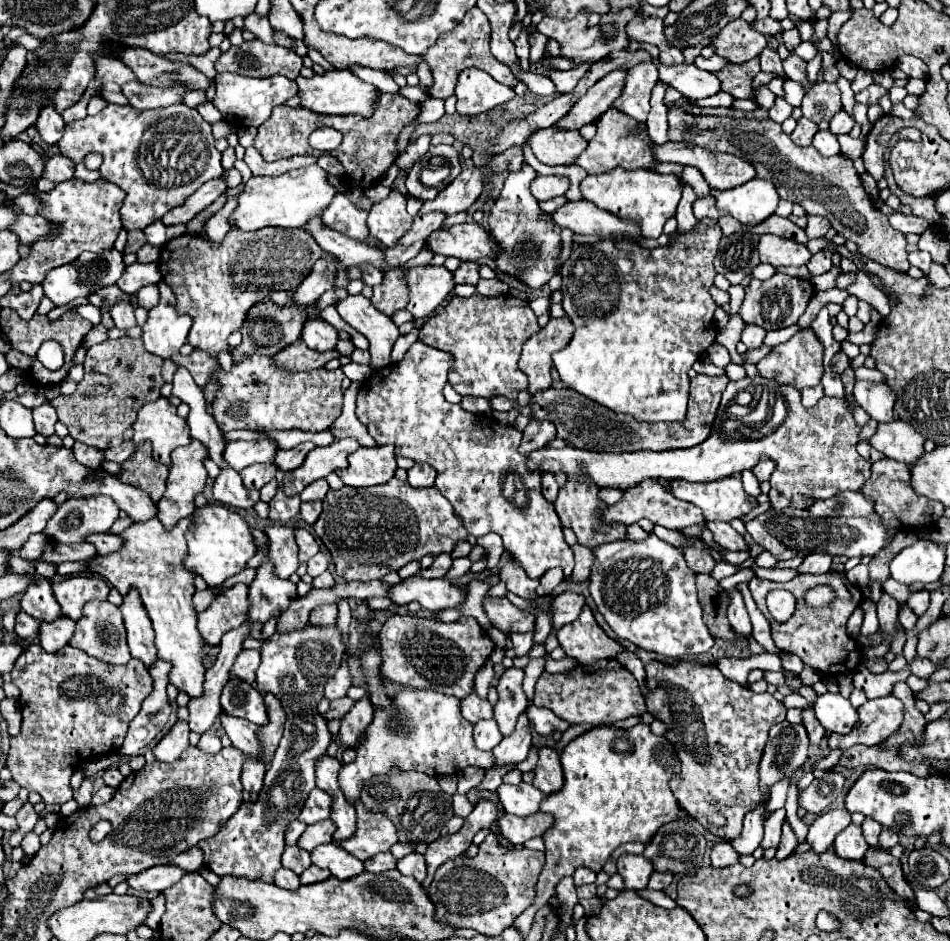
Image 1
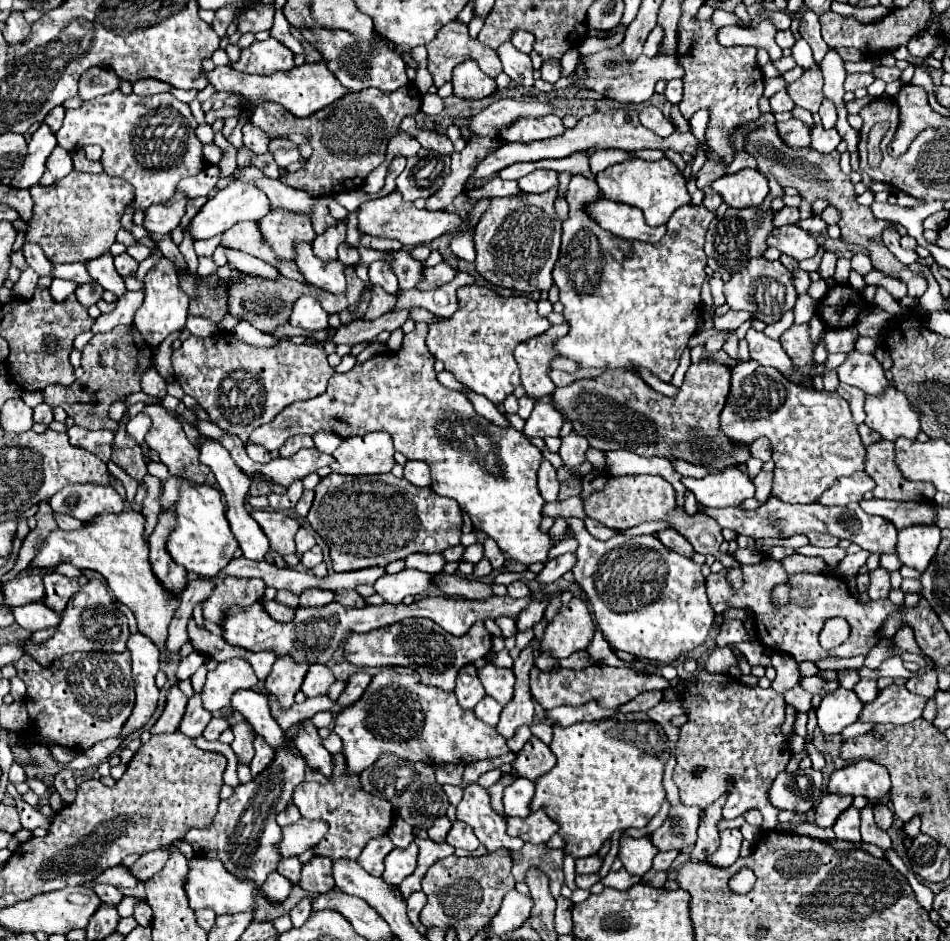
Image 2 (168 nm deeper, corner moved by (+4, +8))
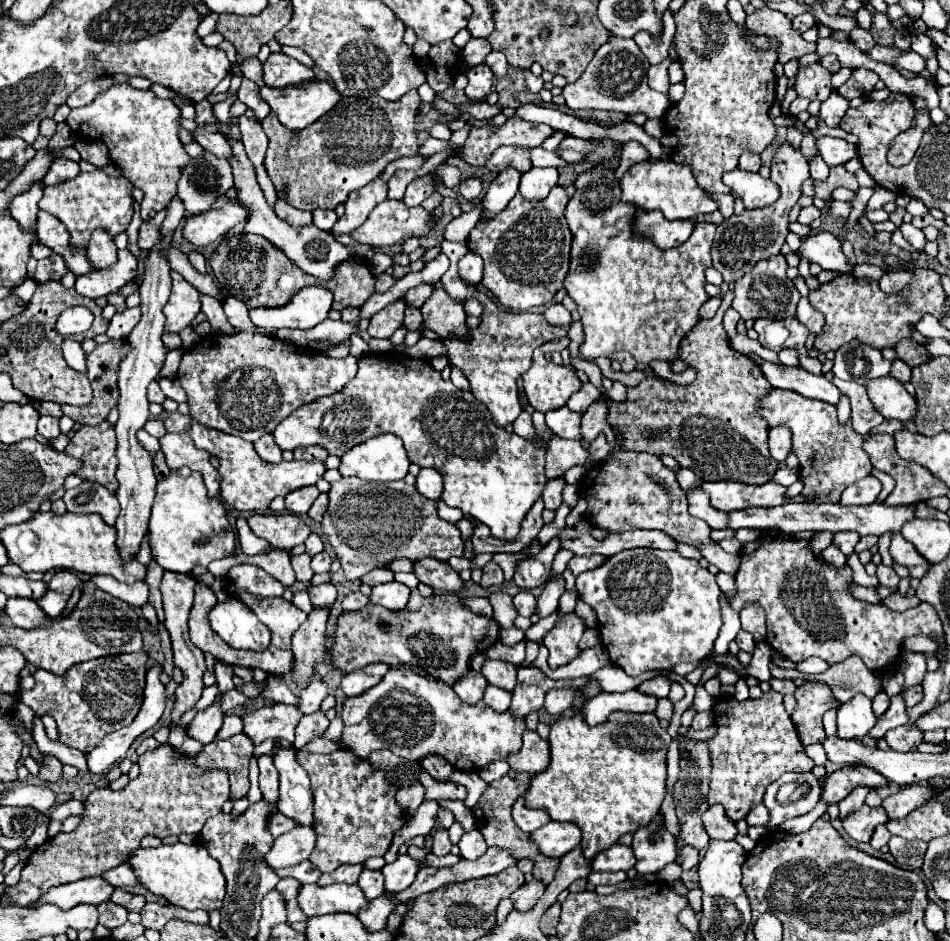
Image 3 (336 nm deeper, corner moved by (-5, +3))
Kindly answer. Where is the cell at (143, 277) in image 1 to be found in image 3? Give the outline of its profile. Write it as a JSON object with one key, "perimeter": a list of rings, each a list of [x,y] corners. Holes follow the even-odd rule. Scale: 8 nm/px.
{"perimeter":[[[129,249],[117,251],[117,263],[103,271],[91,271],[89,275],[77,277],[75,289],[91,299],[117,293],[123,285],[137,277],[137,259]]]}

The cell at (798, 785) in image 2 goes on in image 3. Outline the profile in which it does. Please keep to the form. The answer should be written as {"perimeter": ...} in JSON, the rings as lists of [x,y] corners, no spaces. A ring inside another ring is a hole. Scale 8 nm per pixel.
{"perimeter":[[[787,773],[765,789],[763,805],[769,809],[767,829],[775,831],[783,821],[809,813],[819,801],[819,781],[813,773]]]}

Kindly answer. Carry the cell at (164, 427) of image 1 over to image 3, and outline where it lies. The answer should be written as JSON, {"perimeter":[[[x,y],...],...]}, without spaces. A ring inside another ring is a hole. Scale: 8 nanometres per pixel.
{"perimeter":[[[165,433],[165,437],[161,437],[161,451],[165,453],[169,469],[189,467],[193,471],[199,471],[203,475],[203,481],[205,481],[205,487],[209,491],[209,497],[213,497],[213,499],[223,503],[221,491],[219,491],[221,475],[211,465],[211,455],[207,451],[197,449],[189,435]]]}

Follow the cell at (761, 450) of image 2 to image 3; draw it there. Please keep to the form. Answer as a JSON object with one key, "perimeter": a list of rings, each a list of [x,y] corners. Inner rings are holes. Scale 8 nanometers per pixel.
{"perimeter":[[[771,427],[769,429],[769,449],[773,459],[777,459],[779,463],[783,463],[787,459],[787,455],[791,453],[791,431],[789,427]]]}

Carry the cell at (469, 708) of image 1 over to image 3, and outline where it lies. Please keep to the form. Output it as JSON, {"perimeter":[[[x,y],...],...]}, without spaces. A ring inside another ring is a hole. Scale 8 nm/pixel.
{"perimeter":[[[469,669],[461,679],[453,683],[453,691],[467,703],[479,703],[483,699],[485,687],[487,687],[485,677],[473,669]]]}

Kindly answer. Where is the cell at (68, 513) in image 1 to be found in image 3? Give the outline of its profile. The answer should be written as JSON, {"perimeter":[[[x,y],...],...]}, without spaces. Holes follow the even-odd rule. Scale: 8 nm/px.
{"perimeter":[[[83,481],[79,487],[65,491],[63,501],[71,513],[97,513],[107,525],[113,525],[119,515],[119,501],[111,491],[95,481]]]}

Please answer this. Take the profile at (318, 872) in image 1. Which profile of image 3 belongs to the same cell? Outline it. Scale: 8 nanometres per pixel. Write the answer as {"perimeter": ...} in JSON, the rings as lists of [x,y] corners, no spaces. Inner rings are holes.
{"perimeter":[[[357,863],[357,865],[341,865],[337,867],[335,871],[331,873],[323,873],[317,881],[317,885],[333,885],[333,883],[347,883],[347,885],[353,885],[357,883],[359,875],[363,871],[363,863]]]}

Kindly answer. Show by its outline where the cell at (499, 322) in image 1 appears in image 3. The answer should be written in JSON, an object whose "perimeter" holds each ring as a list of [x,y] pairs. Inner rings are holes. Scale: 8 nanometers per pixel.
{"perimeter":[[[443,241],[441,249],[451,259],[451,267],[441,277],[445,291],[449,291],[449,295],[455,295],[459,299],[477,299],[485,307],[481,325],[471,331],[471,343],[463,343],[461,339],[455,339],[455,337],[443,339],[443,343],[449,351],[449,361],[451,361],[451,365],[459,367],[465,373],[465,377],[471,385],[471,393],[483,405],[487,405],[487,409],[491,411],[493,423],[497,427],[507,427],[521,413],[521,403],[517,397],[517,379],[531,365],[533,349],[537,349],[539,345],[553,341],[557,337],[565,337],[569,325],[551,325],[545,321],[543,313],[531,313],[531,311],[519,313],[519,311],[511,311],[511,309],[495,305],[485,293],[481,293],[473,287],[467,287],[463,283],[463,279],[459,279],[457,263],[467,253],[467,243]]]}

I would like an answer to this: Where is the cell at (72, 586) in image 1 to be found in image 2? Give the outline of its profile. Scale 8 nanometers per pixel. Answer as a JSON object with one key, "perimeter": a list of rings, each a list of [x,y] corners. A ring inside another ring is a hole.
{"perimeter":[[[44,574],[44,588],[46,588],[46,606],[50,606],[54,612],[62,614],[68,600],[84,586],[88,584],[86,576],[78,576],[78,578],[68,578],[64,574]]]}

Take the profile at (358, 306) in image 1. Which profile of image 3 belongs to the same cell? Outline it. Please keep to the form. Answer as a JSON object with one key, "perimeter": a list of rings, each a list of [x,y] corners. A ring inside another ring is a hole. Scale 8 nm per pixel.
{"perimeter":[[[205,99],[203,103],[195,103],[195,123],[199,125],[215,125],[219,133],[223,133],[223,137],[229,141],[231,145],[231,159],[229,159],[229,165],[233,167],[233,177],[235,177],[235,191],[237,191],[237,201],[243,203],[243,207],[249,209],[249,223],[245,227],[243,233],[257,233],[257,235],[263,235],[267,237],[269,241],[273,241],[277,247],[281,247],[287,257],[299,267],[303,269],[305,273],[321,279],[321,281],[327,281],[331,279],[331,271],[335,271],[335,267],[339,263],[343,263],[345,259],[349,259],[353,255],[353,247],[347,247],[347,245],[341,245],[337,243],[327,231],[321,231],[317,229],[315,225],[303,225],[303,227],[293,227],[289,223],[285,223],[283,219],[277,217],[277,213],[273,211],[273,207],[269,207],[265,195],[263,195],[263,189],[259,187],[257,183],[257,175],[255,175],[255,167],[251,165],[245,149],[243,149],[243,143],[239,139],[231,139],[231,131],[229,129],[221,129],[219,121],[215,119],[215,113],[213,113],[213,105]]]}

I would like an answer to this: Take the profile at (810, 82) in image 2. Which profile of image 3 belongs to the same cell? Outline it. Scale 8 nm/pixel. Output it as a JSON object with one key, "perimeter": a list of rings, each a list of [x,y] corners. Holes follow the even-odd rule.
{"perimeter":[[[819,63],[809,67],[799,67],[794,87],[801,97],[807,97],[809,101],[823,101],[833,91],[831,73]]]}

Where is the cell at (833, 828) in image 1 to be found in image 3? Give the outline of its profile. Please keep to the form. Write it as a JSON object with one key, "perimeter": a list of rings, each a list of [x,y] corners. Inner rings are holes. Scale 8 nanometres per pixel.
{"perimeter":[[[855,787],[843,801],[839,801],[837,807],[839,807],[839,815],[841,815],[841,819],[847,817],[849,813],[857,811],[857,809],[865,803],[865,797],[867,797],[869,791],[871,791],[871,787]]]}

